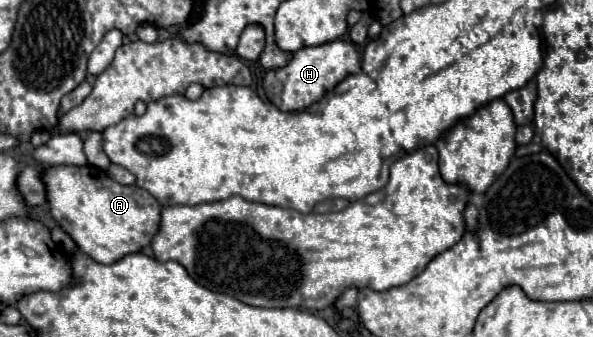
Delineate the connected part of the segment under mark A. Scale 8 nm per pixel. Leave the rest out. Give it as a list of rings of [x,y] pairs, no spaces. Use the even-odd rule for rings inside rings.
[[[50,165],[42,167],[40,177],[50,203],[50,217],[74,239],[74,243],[94,261],[104,265],[122,255],[146,247],[160,227],[158,201],[138,185],[120,185],[106,171],[92,165]]]

